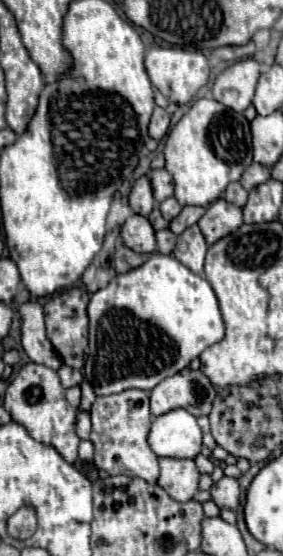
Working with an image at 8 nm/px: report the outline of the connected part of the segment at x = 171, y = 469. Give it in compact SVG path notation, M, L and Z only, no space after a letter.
M160 457L160 477L158 485L176 499L176 501L190 501L198 491L198 469L192 459L174 459L174 457Z

